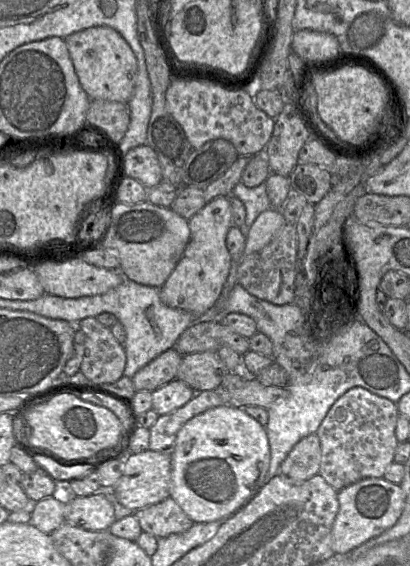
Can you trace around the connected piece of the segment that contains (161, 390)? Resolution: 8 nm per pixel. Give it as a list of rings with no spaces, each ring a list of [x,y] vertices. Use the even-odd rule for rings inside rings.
[[[176,378],[152,391],[152,409],[159,415],[168,414],[184,406],[195,394],[191,386]]]

